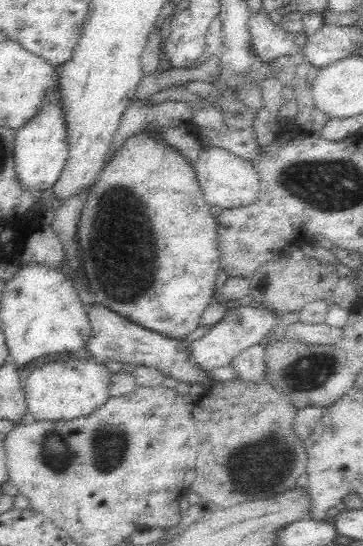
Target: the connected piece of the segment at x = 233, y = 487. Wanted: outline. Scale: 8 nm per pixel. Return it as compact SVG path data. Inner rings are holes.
M241 377L214 383L204 399L200 399L192 407L192 418L197 427L200 441L196 479L189 487L204 501L215 503L219 509L224 509L242 503L272 499L286 491L294 491L297 480L307 471L308 452L304 447L304 438L295 432L295 413L298 407L293 404L290 396L278 391L267 379L262 381L246 381Z

